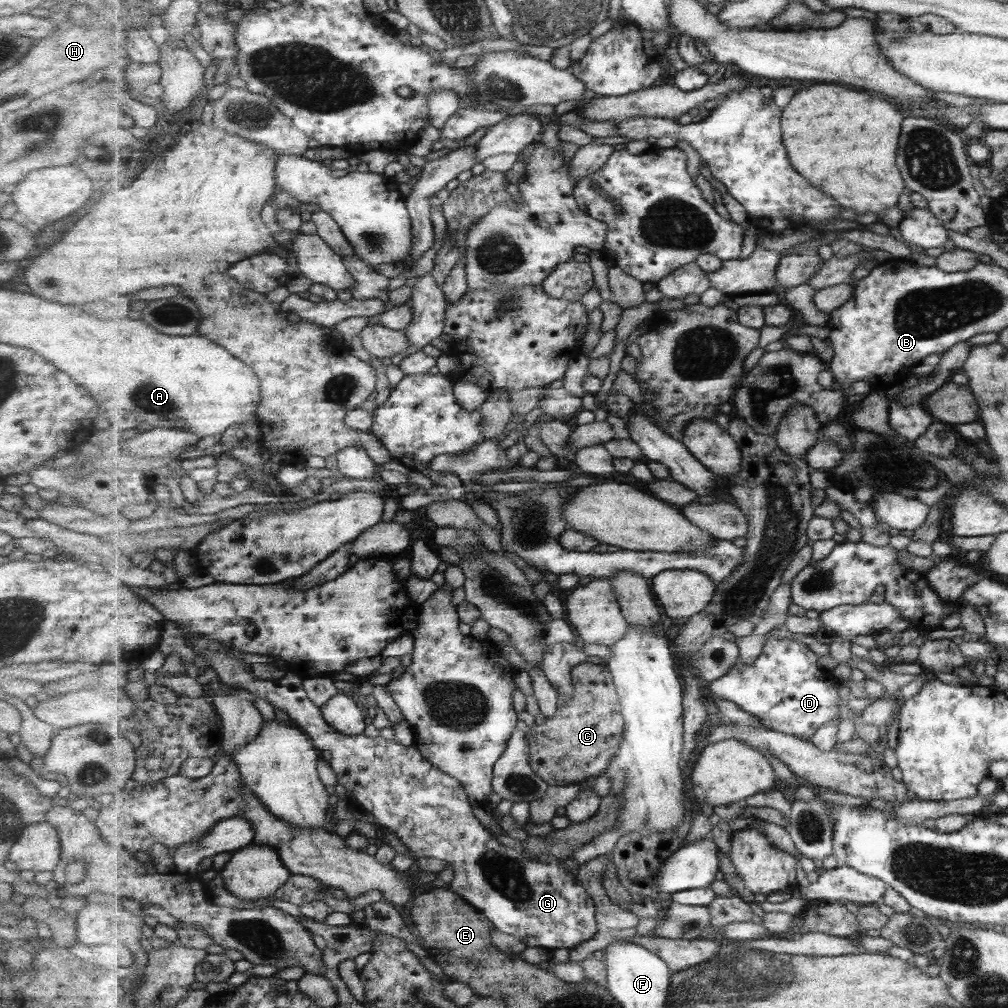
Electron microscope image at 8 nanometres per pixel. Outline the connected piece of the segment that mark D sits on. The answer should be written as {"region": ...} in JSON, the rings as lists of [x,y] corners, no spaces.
{"region":[[[768,632],[765,648],[753,665],[745,665],[743,661],[737,661],[729,673],[709,684],[708,690],[713,692],[713,695],[722,696],[738,704],[756,716],[769,729],[809,741],[824,724],[838,720],[841,716],[842,705],[841,696],[839,696],[841,684],[831,672],[825,671],[819,666],[819,656],[820,654],[811,650],[804,642],[782,639],[772,632]]]}

